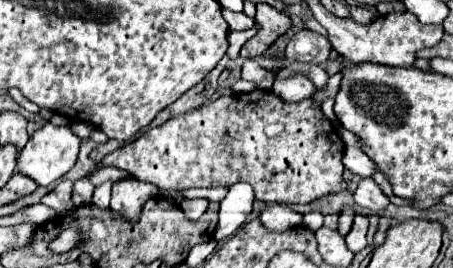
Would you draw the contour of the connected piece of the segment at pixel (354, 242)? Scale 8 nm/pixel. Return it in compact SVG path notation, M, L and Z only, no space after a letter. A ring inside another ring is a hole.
M355 214L353 228L351 228L351 232L345 236L347 248L349 248L351 252L359 252L359 250L363 250L363 248L367 246L367 228L369 228L367 216Z

